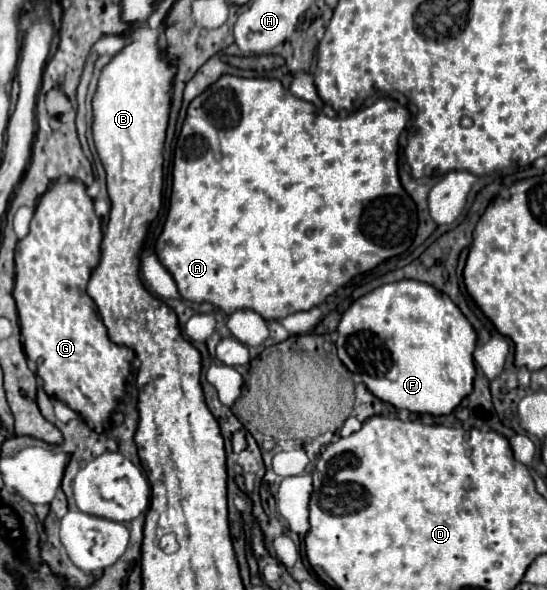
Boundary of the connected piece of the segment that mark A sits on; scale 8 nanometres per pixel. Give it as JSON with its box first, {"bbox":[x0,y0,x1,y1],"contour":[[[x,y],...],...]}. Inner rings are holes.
{"bbox":[156,75,418,321],"contour":[[[234,75],[220,77],[190,103],[186,125],[182,127],[178,145],[174,149],[170,211],[162,235],[156,241],[156,255],[160,263],[172,273],[182,299],[194,303],[208,301],[228,315],[240,309],[252,309],[266,321],[278,321],[292,313],[318,307],[338,287],[350,283],[352,277],[366,273],[378,267],[382,261],[408,251],[418,229],[416,205],[404,191],[398,177],[398,137],[404,131],[408,119],[410,111],[394,99],[378,99],[370,107],[346,117],[328,117],[320,113],[312,103],[296,99],[278,79],[244,79]],[[192,117],[196,117],[196,121],[204,121],[198,123],[200,129],[194,129],[194,125],[190,123]]]}

